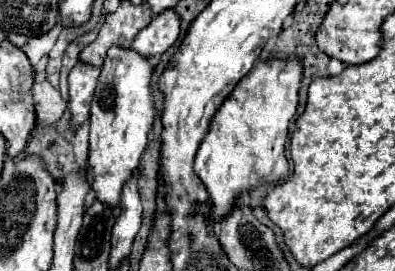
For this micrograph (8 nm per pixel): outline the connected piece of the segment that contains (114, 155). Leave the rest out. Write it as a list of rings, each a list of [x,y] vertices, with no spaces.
[[[109,49],[91,103],[91,135],[89,135],[89,183],[97,191],[97,199],[109,207],[119,205],[125,181],[137,169],[147,147],[147,133],[155,121],[155,101],[151,77],[155,65],[147,57],[139,57],[135,49]]]

